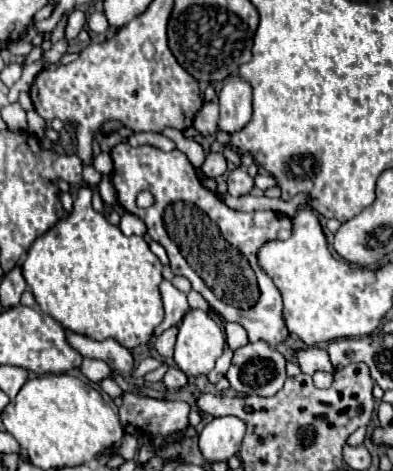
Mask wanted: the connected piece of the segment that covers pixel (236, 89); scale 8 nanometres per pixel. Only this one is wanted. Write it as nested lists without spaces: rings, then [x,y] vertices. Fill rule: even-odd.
[[[237,74],[227,76],[219,92],[219,128],[223,132],[237,132],[251,120],[251,84]]]

